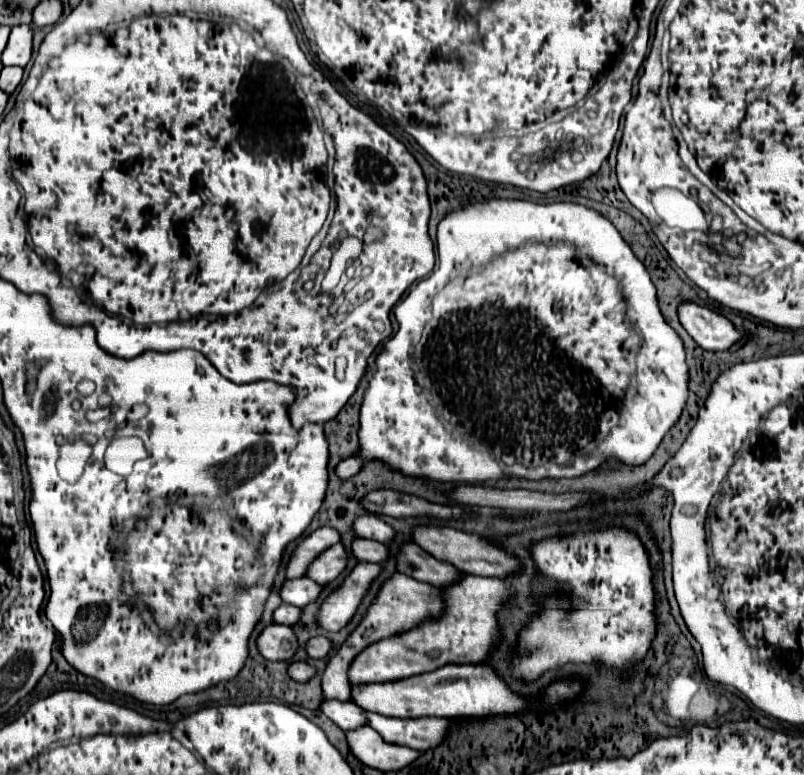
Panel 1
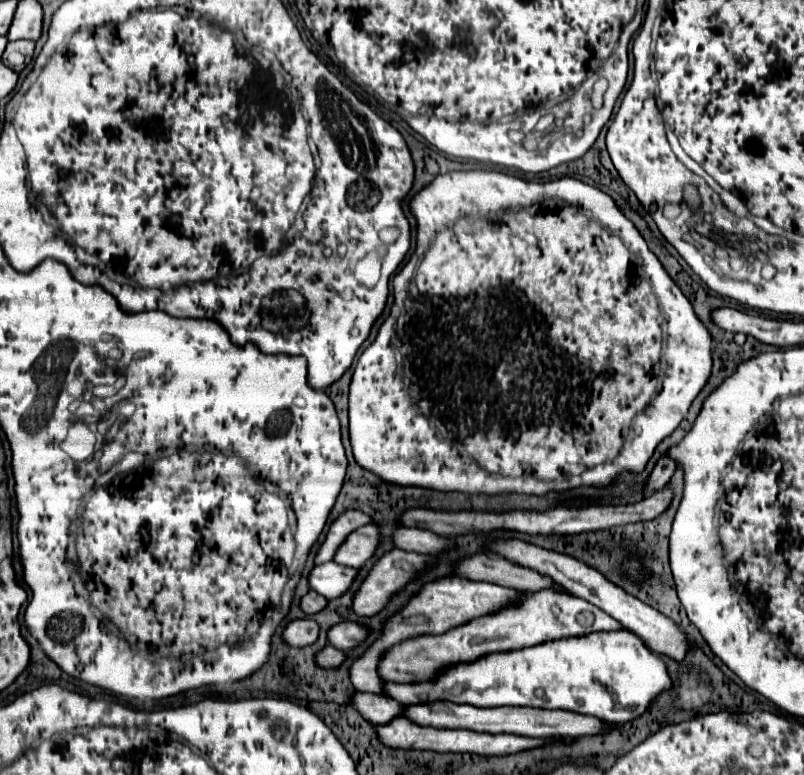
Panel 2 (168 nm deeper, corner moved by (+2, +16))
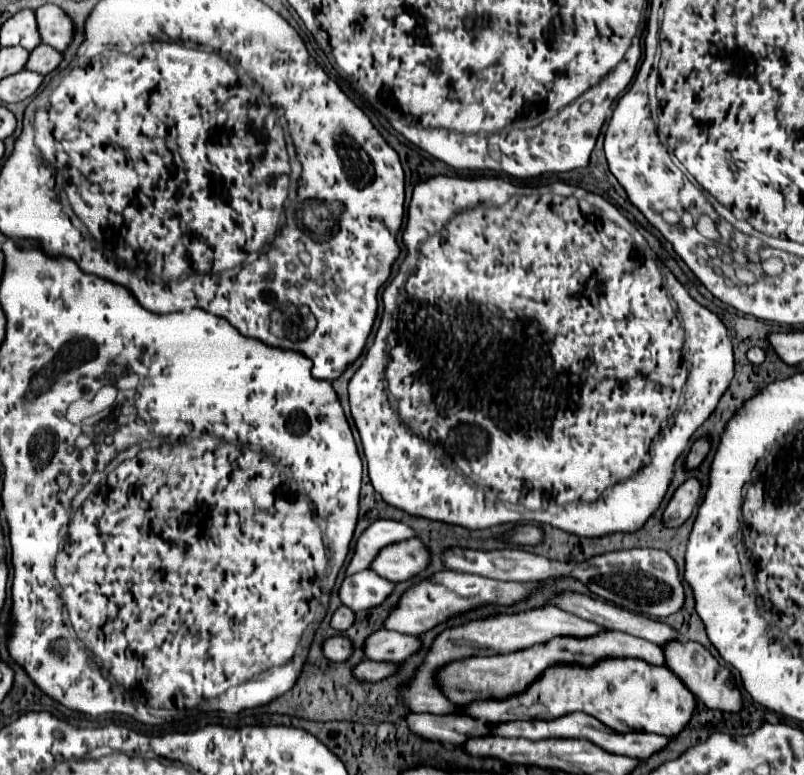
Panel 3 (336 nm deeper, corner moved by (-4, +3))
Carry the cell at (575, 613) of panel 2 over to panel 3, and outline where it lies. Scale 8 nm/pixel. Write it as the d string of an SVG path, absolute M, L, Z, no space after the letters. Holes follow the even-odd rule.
M608 631L598 637L586 637L586 639L574 639L574 637L558 637L554 641L548 641L546 645L534 645L534 649L508 653L502 657L476 657L466 661L456 661L454 665L448 665L442 669L444 673L438 675L438 681L442 681L442 689L446 689L446 697L450 701L458 701L460 705L468 705L470 701L480 699L508 699L512 695L518 695L526 691L530 683L534 683L542 673L554 665L576 665L576 667L594 667L598 661L604 659L624 659L624 657L636 657L650 665L666 665L662 647L628 635L620 631Z

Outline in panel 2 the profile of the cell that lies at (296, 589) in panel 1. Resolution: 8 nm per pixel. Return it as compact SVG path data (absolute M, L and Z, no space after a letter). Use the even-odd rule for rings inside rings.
M326 562L320 566L314 566L308 574L308 586L318 592L320 596L326 596L328 600L338 598L340 594L344 594L352 580L356 576L354 568L348 566L340 566L334 562Z

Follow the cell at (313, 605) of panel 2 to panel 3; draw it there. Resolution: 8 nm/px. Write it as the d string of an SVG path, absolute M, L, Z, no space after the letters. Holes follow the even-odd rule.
M340 607L334 615L332 615L332 627L334 629L338 629L338 631L346 631L346 629L350 629L352 627L352 623L354 623L354 613L348 609L348 607Z

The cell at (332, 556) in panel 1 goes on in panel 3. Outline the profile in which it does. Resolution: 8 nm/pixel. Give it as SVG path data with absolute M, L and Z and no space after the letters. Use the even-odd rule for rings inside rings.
M420 539L402 541L398 545L388 545L384 549L372 569L390 581L408 581L420 575L430 565L430 551Z

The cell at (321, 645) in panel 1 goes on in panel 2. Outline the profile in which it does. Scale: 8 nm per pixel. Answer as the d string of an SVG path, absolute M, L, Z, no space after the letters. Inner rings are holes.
M340 622L340 624L334 624L332 628L328 628L326 638L334 648L348 650L366 638L366 628L362 628L356 622Z

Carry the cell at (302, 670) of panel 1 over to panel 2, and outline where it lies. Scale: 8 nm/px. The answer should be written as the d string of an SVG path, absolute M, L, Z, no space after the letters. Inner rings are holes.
M324 646L322 650L318 650L314 654L314 662L320 668L334 668L334 666L342 664L342 660L344 660L344 652L342 650L336 650L332 646Z

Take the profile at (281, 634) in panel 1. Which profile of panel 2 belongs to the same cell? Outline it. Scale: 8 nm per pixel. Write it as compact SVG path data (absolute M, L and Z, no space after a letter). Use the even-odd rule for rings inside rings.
M310 618L290 620L282 628L282 640L288 646L308 646L308 644L314 644L316 638L318 638L318 624Z

